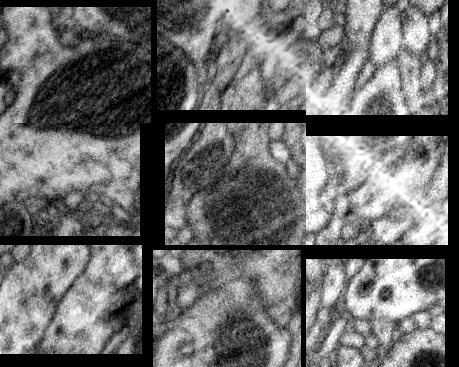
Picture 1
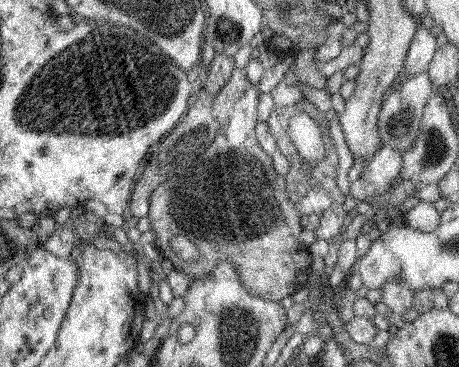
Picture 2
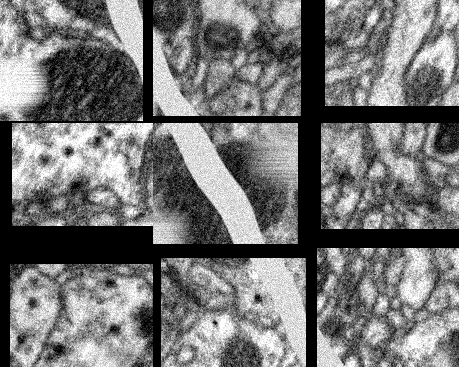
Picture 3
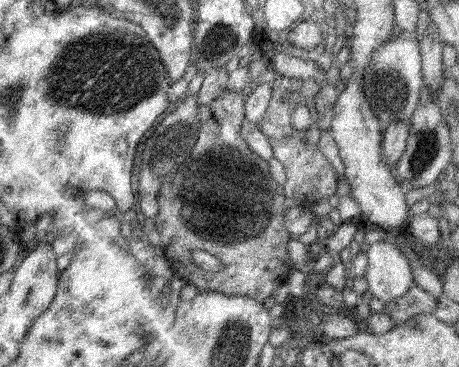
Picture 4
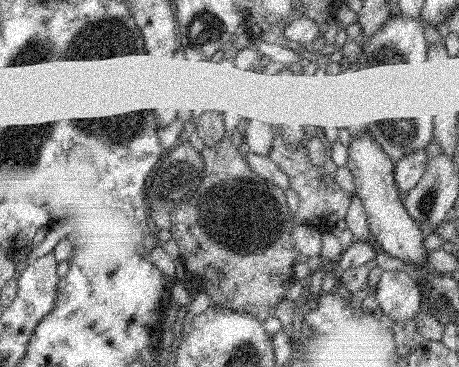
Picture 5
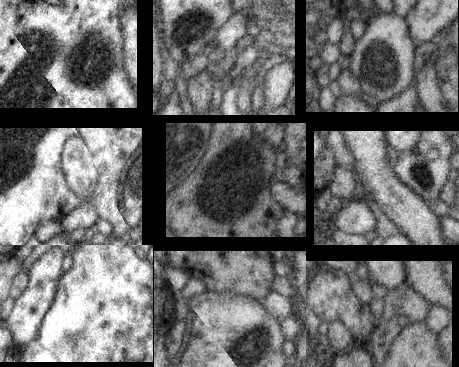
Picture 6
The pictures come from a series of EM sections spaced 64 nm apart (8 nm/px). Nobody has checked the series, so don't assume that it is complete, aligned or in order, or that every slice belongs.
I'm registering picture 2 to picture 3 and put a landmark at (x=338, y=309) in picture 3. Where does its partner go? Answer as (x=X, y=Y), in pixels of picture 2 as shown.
(x=316, y=306)

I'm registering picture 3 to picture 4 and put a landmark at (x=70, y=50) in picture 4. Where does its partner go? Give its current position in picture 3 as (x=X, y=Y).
(x=51, y=72)

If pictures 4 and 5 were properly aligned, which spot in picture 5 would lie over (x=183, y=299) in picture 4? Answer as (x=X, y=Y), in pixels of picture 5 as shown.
(x=194, y=313)

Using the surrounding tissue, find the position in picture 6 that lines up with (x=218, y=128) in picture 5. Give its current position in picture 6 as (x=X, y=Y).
(x=205, y=79)

